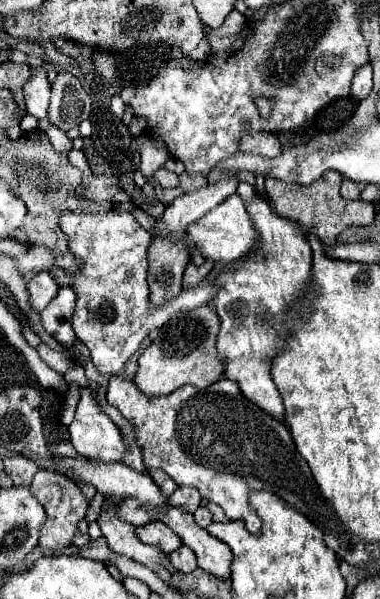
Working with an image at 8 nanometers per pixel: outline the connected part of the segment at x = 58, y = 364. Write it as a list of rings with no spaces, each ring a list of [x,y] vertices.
[[[39,344],[39,346],[37,346],[37,352],[39,352],[41,360],[43,360],[49,368],[53,368],[55,372],[59,372],[59,374],[65,374],[65,370],[71,366],[69,354],[67,354],[65,350],[51,350],[49,346]]]

